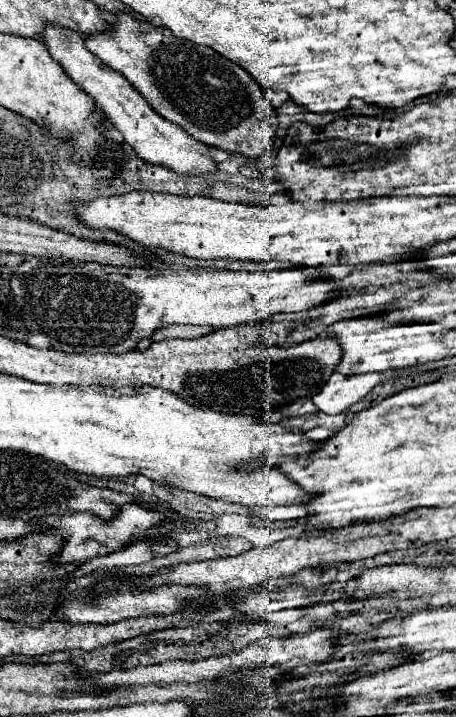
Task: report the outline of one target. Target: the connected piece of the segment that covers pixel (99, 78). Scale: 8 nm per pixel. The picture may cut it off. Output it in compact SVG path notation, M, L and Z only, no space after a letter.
M44 25L40 35L52 59L62 65L64 73L94 99L96 107L112 121L112 125L120 131L124 141L138 153L140 159L170 167L180 175L198 175L216 169L216 163L208 157L208 147L204 143L190 137L176 123L158 117L158 113L152 111L148 101L144 101L144 97L128 83L124 75L108 69L108 65L104 65L98 57L94 57L94 53L86 49L78 33L72 33L72 29L60 29L60 25Z

